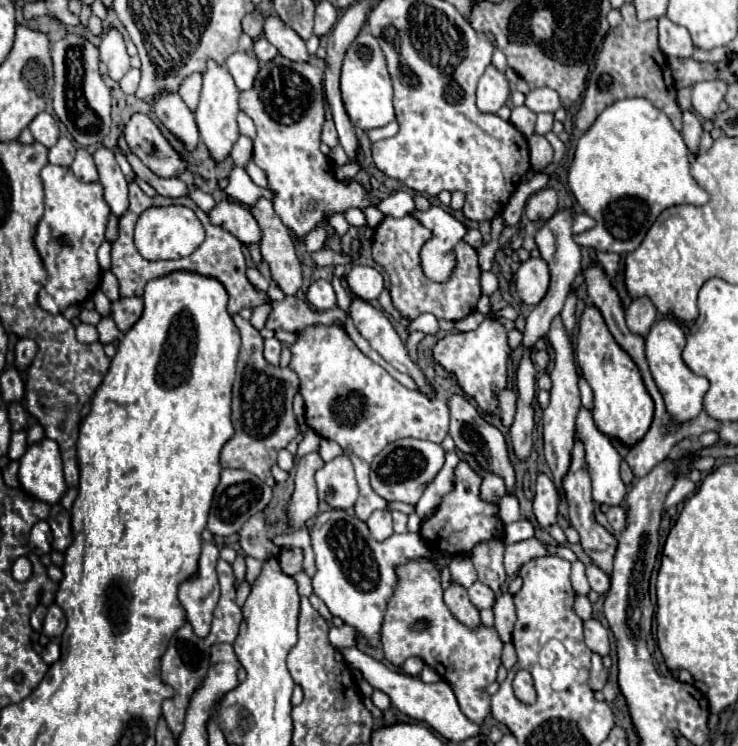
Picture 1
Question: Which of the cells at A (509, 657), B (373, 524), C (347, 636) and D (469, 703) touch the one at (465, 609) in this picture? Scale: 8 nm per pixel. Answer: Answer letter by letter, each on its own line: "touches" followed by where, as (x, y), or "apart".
A: apart
B: apart
C: apart
D: touches (453, 613)

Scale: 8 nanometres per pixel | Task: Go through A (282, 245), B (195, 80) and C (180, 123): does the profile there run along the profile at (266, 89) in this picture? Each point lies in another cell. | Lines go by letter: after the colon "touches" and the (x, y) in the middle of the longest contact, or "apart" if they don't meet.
A: touches (278, 216)
B: apart
C: apart

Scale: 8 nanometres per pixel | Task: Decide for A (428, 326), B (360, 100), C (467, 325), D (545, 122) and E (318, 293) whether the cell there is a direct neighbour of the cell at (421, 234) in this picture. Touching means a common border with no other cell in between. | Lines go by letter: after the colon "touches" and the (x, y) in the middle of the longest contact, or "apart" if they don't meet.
A: touches (426, 312)
B: apart
C: touches (466, 316)
D: apart
E: apart

